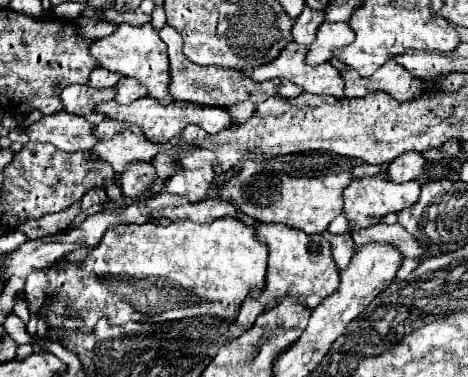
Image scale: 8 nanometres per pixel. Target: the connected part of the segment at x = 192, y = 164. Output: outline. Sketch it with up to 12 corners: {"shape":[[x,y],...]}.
{"shape":[[179,148],[177,172],[165,192],[189,202],[205,198],[213,182],[215,154]]}

